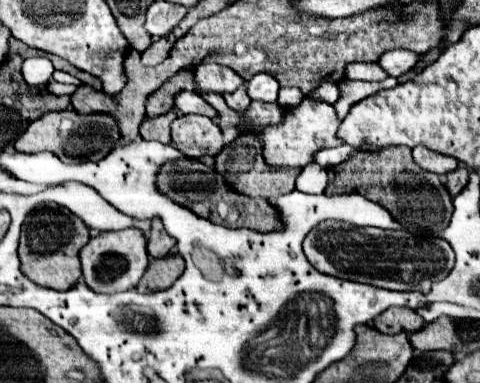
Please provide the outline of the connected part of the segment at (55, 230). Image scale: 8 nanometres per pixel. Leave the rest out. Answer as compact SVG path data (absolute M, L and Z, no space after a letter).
M44 207L44 209L32 211L22 225L22 237L20 237L20 249L18 249L24 275L28 275L30 281L42 287L52 287L58 291L66 291L74 287L82 277L78 251L84 247L84 243L88 243L88 239L90 239L90 233L86 223L74 213L70 213L68 209Z

